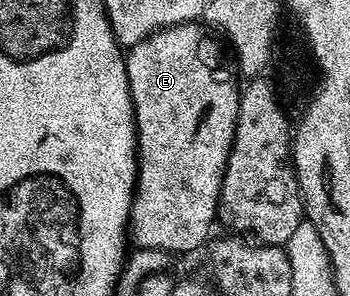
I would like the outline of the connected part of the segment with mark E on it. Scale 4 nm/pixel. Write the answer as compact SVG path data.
M200 23L176 24L170 28L158 28L143 42L125 52L125 69L127 70L127 82L129 93L133 103L133 122L137 126L137 185L133 187L133 205L129 211L128 235L137 248L150 248L151 250L163 250L170 254L176 252L193 252L196 248L204 249L210 239L209 231L217 220L217 205L221 202L221 187L223 186L223 174L227 166L227 158L231 154L231 146L235 138L235 126L239 118L239 102L242 89L237 88L238 69L227 51L226 45L216 40L217 37L208 27Z

